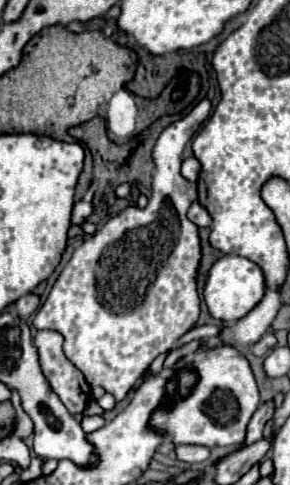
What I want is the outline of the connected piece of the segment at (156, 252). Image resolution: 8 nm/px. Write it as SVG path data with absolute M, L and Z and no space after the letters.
M203 100L203 102L199 102L183 120L169 124L169 126L159 134L159 138L157 138L157 142L155 142L155 146L153 146L153 152L151 152L153 164L155 164L155 174L153 174L153 190L151 190L151 198L149 198L147 206L145 206L145 208L139 208L139 206L129 206L129 208L125 208L121 214L117 214L115 218L111 218L97 234L89 236L81 246L77 246L75 252L73 252L73 256L71 256L71 260L67 262L67 266L65 266L63 272L59 274L57 282L53 284L53 288L51 288L51 292L49 292L45 304L39 308L39 312L37 312L35 318L33 318L33 326L35 326L37 330L45 330L45 328L47 328L47 330L57 330L59 334L63 334L63 338L65 338L65 342L63 342L63 352L65 352L67 360L71 360L73 366L75 366L77 370L83 372L83 376L85 376L85 380L87 380L89 386L101 386L101 388L105 388L105 392L113 394L117 402L121 402L121 400L135 388L137 380L145 374L145 370L151 366L151 362L153 362L159 354L171 350L171 348L175 346L175 342L177 342L185 332L189 332L189 330L195 326L197 318L199 318L199 306L201 306L201 302L199 302L199 294L197 294L197 286L195 286L195 276L197 276L197 268L199 268L199 260L201 260L201 248L199 248L199 232L197 232L197 226L187 218L187 210L189 210L191 202L197 200L197 188L195 188L193 182L187 182L187 180L181 176L179 168L181 168L181 152L183 152L185 144L195 136L195 132L197 132L199 126L203 124L203 120L209 116L209 110L211 110L209 100Z

